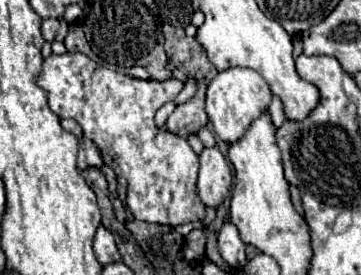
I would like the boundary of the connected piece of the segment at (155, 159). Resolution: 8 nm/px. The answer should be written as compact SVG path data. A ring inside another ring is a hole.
M64 53L50 55L44 59L42 75L38 77L38 85L48 91L48 105L60 119L76 119L84 129L84 137L94 141L102 153L104 163L114 169L118 177L126 177L128 181L128 197L126 203L132 215L140 221L160 223L160 225L182 225L204 219L204 205L196 193L196 175L198 175L198 155L192 151L186 139L178 135L170 135L160 131L154 123L154 113L168 101L174 101L182 91L184 83L178 79L166 81L142 81L128 77L122 71L110 69L92 61L84 53Z

